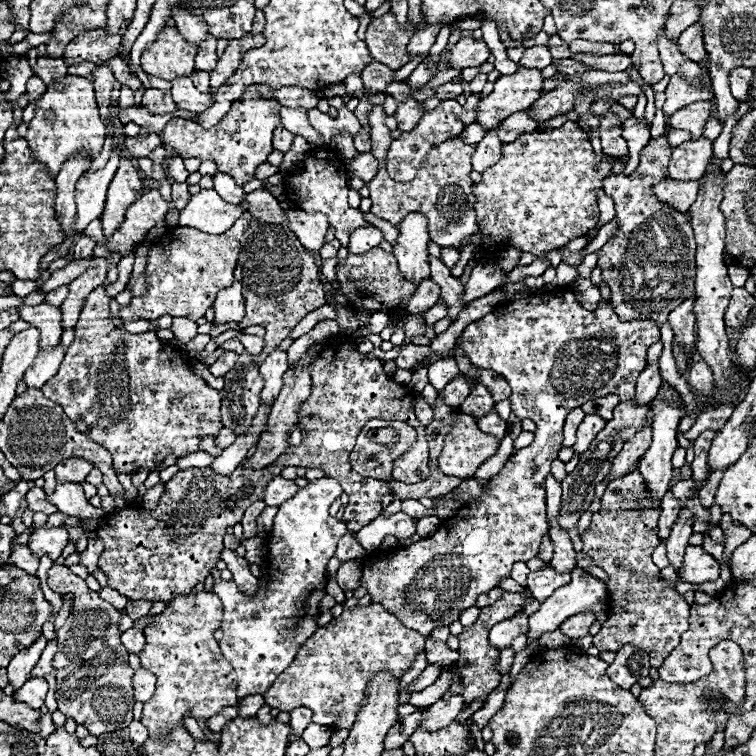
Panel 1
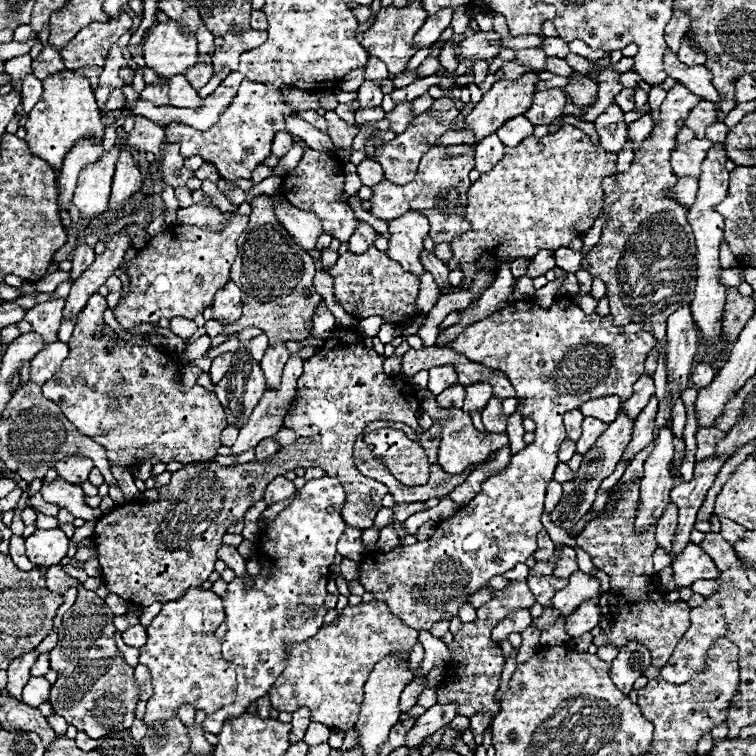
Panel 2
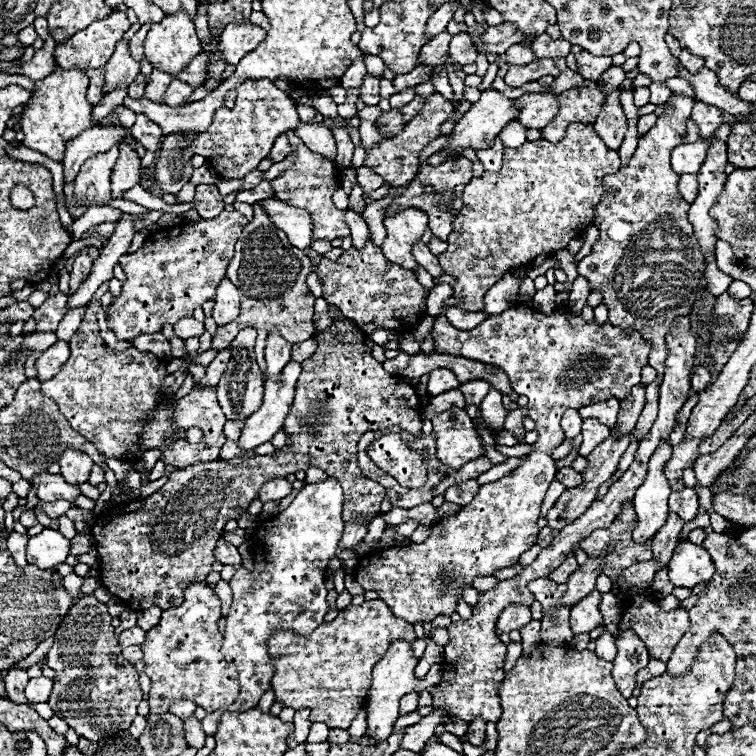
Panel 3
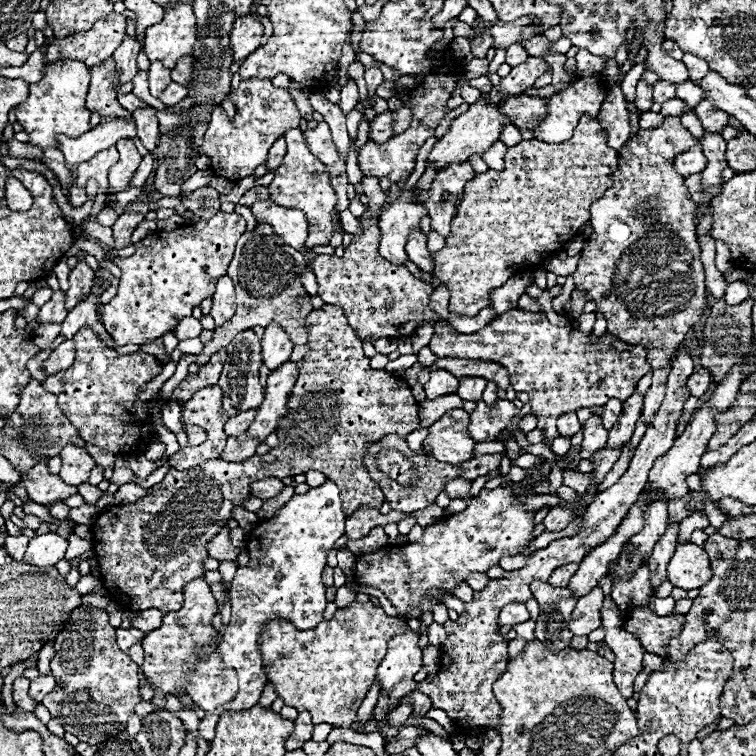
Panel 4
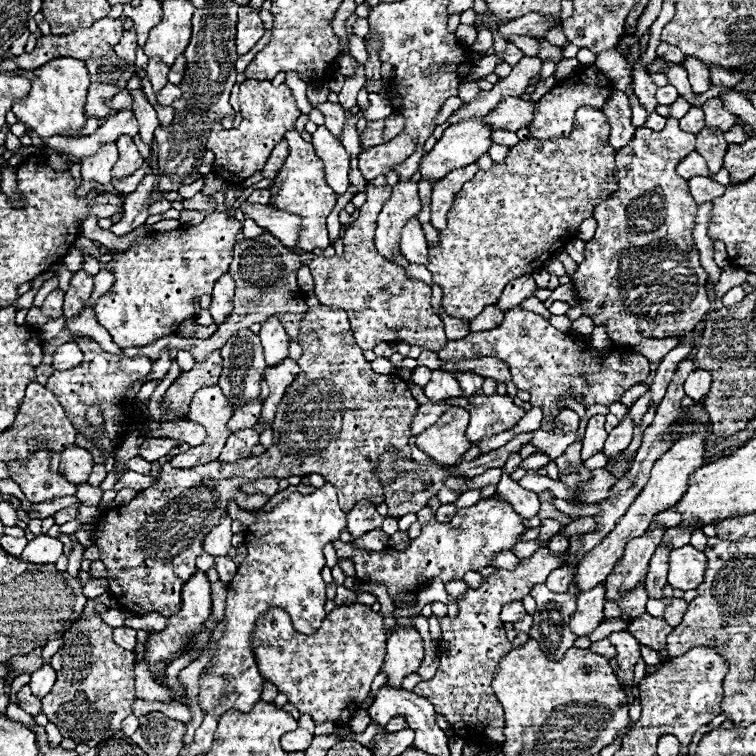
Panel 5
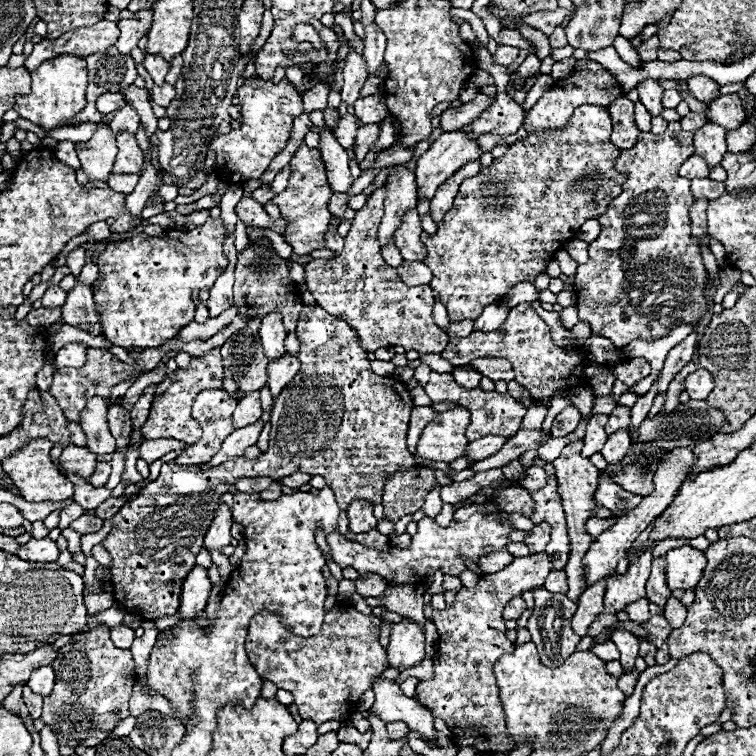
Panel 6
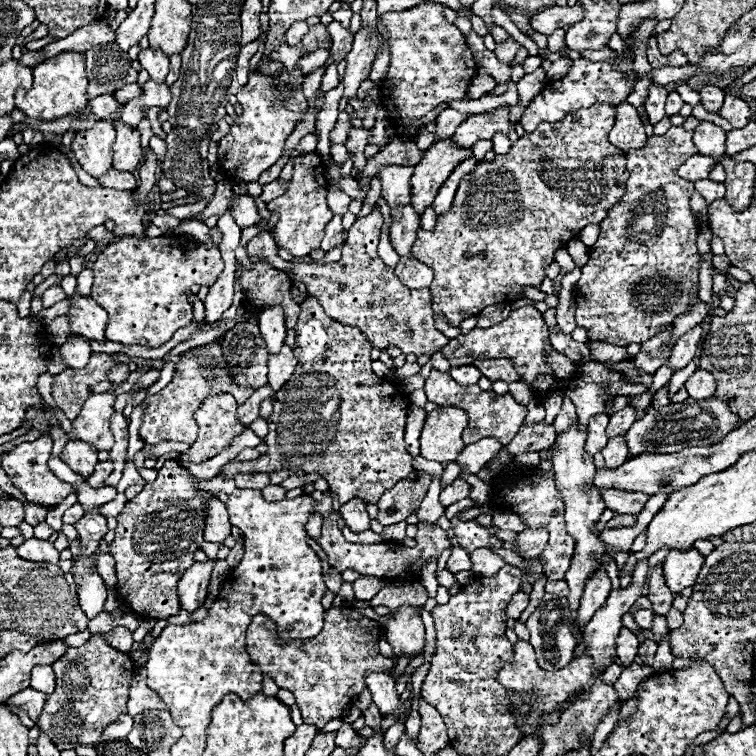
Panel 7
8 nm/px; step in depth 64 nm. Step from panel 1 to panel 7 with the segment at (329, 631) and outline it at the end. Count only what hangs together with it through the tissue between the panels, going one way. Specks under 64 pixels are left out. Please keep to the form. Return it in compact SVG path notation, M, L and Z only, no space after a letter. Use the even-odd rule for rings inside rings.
M330 608L318 636L280 644L276 642L274 622L258 614L248 626L246 650L262 668L262 674L270 676L280 688L290 690L296 696L304 722L324 728L330 718L340 716L344 706L354 702L354 696L366 688L364 672L392 670L392 660L384 658L378 650L378 638L380 624L376 620L364 618L354 608Z

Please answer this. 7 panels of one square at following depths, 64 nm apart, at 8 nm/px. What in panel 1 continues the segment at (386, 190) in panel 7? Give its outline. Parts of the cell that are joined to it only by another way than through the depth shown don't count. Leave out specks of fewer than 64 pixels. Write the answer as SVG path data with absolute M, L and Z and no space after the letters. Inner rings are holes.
M412 212L404 216L400 224L396 224L398 238L394 242L392 254L398 260L400 272L406 274L410 282L422 282L430 276L430 266L426 262L428 258L428 220L424 216Z

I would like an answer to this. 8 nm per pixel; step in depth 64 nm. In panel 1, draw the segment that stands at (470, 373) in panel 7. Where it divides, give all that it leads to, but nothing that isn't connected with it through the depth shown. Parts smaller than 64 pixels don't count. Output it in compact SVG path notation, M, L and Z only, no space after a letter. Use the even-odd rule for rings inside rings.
M476 384L476 386L472 386L464 404L460 406L460 412L470 414L474 418L482 418L490 412L492 406L494 406L494 400L492 400L492 394L488 392L488 388L484 388L484 384Z

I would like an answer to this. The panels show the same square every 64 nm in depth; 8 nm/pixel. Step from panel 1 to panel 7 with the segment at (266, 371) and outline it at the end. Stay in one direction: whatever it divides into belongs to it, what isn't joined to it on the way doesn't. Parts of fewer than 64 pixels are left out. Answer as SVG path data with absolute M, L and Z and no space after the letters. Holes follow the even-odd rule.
M272 306L258 314L258 326L262 330L262 338L266 340L268 352L280 352L284 338L286 338L286 324L284 324L284 312L280 306Z

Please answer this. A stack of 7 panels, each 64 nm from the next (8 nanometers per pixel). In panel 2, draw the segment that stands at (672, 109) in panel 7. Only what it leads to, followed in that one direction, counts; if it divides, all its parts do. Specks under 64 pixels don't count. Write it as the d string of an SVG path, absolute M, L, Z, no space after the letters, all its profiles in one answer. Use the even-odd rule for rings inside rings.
M652 86L650 94L648 94L648 104L652 106L652 110L656 110L664 102L664 98L666 98L666 90L662 90L660 86Z

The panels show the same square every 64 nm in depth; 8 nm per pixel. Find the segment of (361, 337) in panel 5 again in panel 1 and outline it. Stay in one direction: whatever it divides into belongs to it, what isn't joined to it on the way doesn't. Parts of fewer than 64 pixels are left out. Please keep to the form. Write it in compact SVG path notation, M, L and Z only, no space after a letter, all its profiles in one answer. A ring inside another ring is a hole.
M360 152L350 164L352 164L354 176L362 178L366 184L370 184L372 178L376 176L376 172L380 170L380 166L378 166L380 162L378 162L370 152ZM372 248L366 254L348 254L346 260L338 260L336 280L340 292L348 298L348 308L356 312L386 312L388 316L398 316L404 312L402 302L408 300L418 288L400 276L396 258L380 248Z

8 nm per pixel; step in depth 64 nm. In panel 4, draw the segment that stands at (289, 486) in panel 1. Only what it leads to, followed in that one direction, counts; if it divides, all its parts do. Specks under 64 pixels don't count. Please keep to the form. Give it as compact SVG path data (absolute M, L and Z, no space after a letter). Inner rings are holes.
M264 478L264 480L258 480L258 482L252 482L252 496L268 500L268 498L274 498L282 488L284 488L282 480L278 480L278 478Z

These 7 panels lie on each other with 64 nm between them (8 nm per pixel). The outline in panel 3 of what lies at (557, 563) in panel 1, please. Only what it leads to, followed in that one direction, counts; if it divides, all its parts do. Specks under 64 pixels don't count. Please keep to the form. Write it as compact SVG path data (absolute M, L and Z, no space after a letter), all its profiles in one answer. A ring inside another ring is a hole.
M568 556L568 558L566 558L566 562L550 574L550 580L552 580L552 582L556 582L556 584L566 584L566 582L568 582L568 576L570 576L576 568L578 568L576 558Z

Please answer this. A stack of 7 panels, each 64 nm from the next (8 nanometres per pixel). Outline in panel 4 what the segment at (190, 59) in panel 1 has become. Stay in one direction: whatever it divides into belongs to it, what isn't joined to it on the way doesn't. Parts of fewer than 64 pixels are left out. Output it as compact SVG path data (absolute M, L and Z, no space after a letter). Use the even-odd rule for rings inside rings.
M174 4L172 8L164 8L164 18L162 22L150 26L146 30L146 40L142 50L146 52L146 56L150 60L160 60L166 68L174 68L178 58L182 56L190 56L192 46L196 44L196 18L194 18L194 10L190 4Z

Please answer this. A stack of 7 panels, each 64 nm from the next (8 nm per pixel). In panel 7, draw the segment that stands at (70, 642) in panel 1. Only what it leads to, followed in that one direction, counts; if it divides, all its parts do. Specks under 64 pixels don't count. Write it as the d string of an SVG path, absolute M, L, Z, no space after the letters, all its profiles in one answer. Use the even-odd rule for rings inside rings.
M102 634L90 636L90 640L78 648L68 648L52 668L56 672L56 688L48 696L36 724L40 732L50 736L58 750L74 750L76 744L96 744L110 722L120 714L127 714L128 690L136 664L128 654L108 646L102 640Z

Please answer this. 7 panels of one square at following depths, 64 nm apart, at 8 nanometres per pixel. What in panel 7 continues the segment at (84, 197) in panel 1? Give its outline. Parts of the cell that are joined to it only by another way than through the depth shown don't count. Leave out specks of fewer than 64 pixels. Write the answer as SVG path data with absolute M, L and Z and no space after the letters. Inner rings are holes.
M100 120L92 128L76 132L72 140L72 152L82 164L82 168L94 178L102 176L112 168L112 144L114 144L114 126L106 120Z

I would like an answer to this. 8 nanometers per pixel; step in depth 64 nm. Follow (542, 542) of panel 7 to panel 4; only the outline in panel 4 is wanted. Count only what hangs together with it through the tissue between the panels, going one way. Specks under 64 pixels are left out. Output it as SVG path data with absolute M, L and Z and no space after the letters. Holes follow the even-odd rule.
M554 506L554 508L548 512L548 516L544 518L544 526L546 526L548 532L560 532L560 530L564 530L574 518L576 518L576 514L572 514L570 510L560 508L560 506Z

